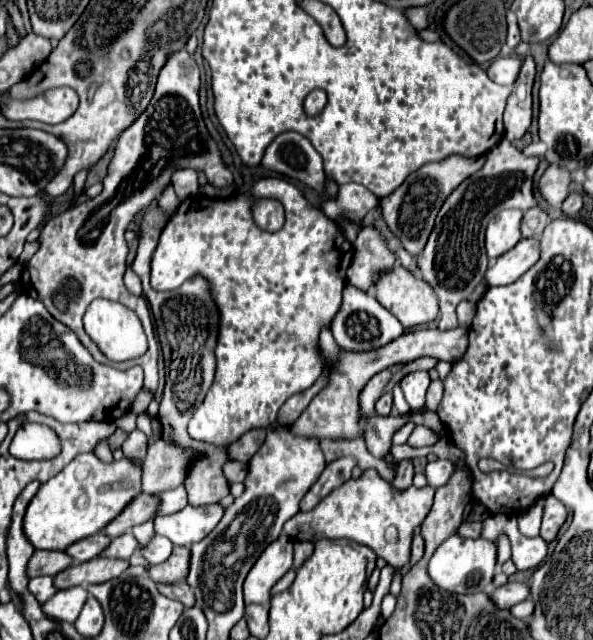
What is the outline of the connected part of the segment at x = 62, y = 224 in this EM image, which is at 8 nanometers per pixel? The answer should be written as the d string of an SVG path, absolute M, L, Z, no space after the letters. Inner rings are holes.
M184 48L180 52L170 54L166 58L166 64L160 70L158 84L148 108L118 138L116 154L112 158L108 176L104 178L104 190L96 198L90 198L74 206L72 210L66 210L64 214L48 220L48 224L40 230L40 238L38 238L40 248L26 266L26 272L30 276L30 286L36 292L36 298L44 302L44 306L56 320L60 320L70 330L74 330L84 342L84 346L90 348L92 356L102 364L108 364L106 356L96 348L96 344L90 340L90 336L84 332L82 326L82 316L90 306L90 302L96 298L116 300L126 304L140 316L150 344L148 352L136 360L112 362L112 366L120 370L142 366L146 388L152 394L156 394L158 388L158 342L152 334L152 318L146 300L142 296L130 294L122 282L122 276L126 272L126 258L128 258L128 244L124 240L124 230L138 212L142 212L154 198L162 194L162 190L170 184L170 176L174 170L180 168L202 170L208 176L208 180L224 180L224 188L232 186L232 174L222 164L220 152L204 126L200 106L198 106L198 88L200 88L200 70L194 58ZM68 280L78 282L80 290L70 296L68 306L62 312L54 306L52 296L54 290L66 286Z

